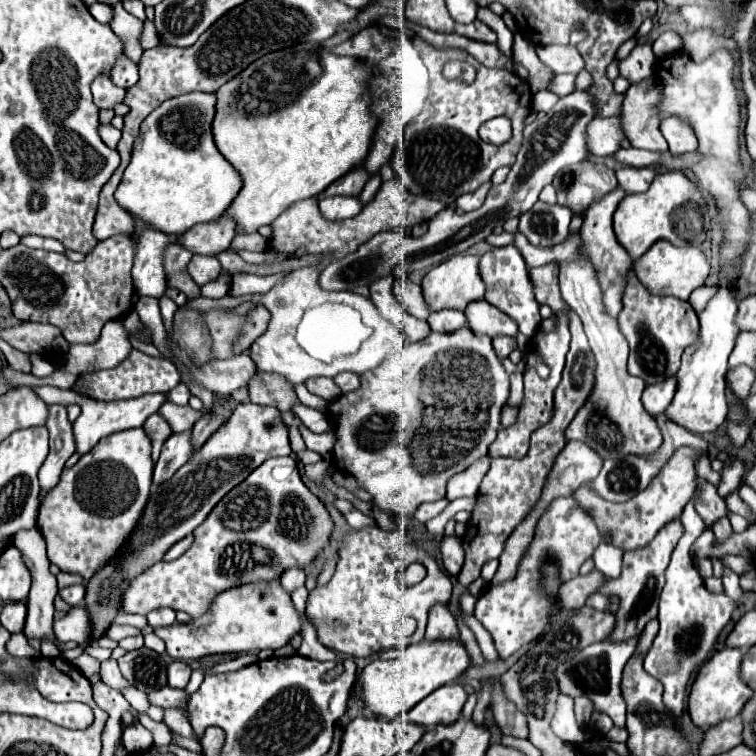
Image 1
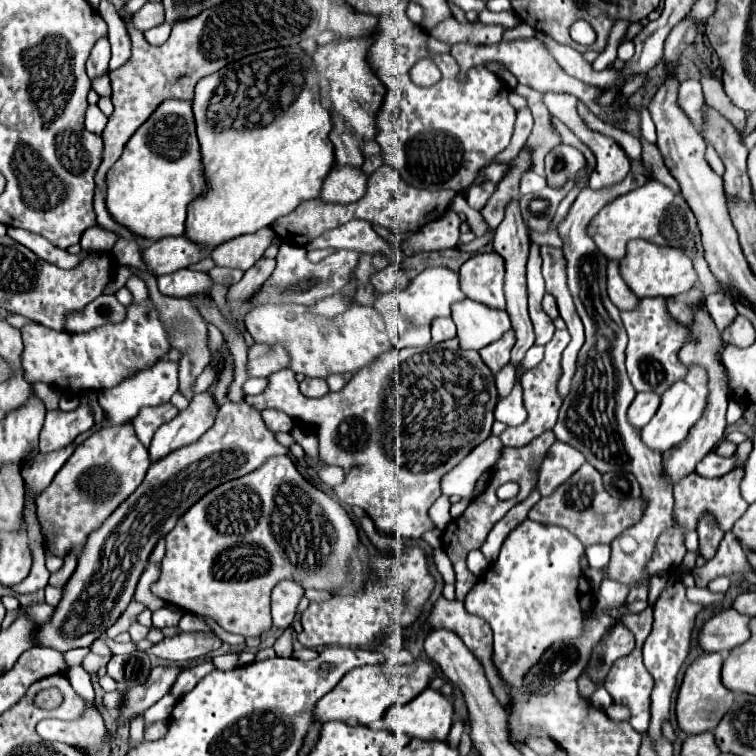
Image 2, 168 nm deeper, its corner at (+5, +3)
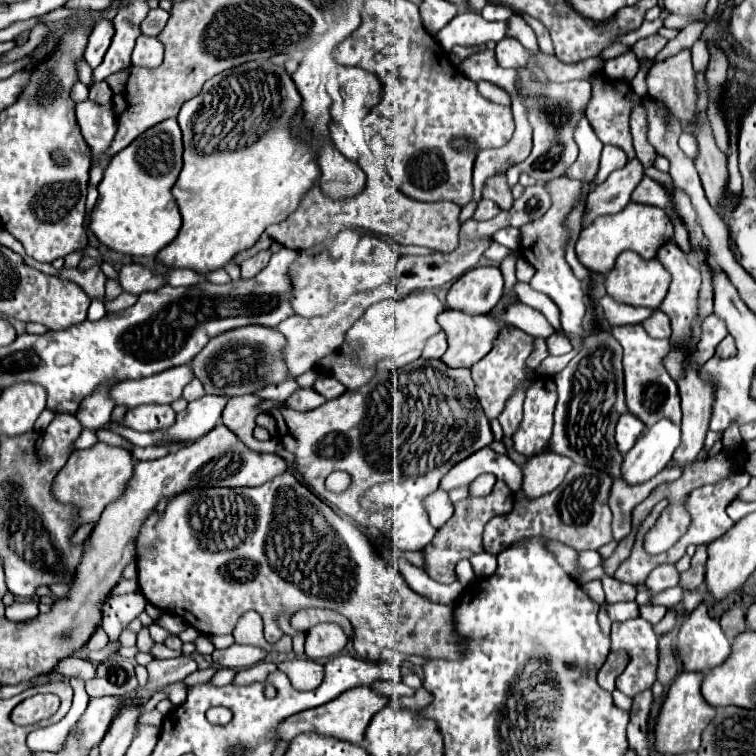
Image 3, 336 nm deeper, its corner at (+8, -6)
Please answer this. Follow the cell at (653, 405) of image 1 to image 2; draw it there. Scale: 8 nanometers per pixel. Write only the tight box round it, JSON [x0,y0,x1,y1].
[628,393,660,429]

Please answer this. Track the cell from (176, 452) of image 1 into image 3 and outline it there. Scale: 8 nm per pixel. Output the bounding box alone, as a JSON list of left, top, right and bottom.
[115,396,227,446]

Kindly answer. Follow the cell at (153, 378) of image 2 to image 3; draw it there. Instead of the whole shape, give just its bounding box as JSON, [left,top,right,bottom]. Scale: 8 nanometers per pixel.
[109,366,193,408]

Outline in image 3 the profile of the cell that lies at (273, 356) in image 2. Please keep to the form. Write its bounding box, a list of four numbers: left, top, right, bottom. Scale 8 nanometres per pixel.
[279,292,377,378]

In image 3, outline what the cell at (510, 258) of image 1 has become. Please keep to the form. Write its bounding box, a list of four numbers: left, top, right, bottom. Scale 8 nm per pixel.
[447,266,503,314]

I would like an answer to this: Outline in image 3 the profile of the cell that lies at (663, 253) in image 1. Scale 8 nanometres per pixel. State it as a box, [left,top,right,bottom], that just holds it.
[605,252,669,310]

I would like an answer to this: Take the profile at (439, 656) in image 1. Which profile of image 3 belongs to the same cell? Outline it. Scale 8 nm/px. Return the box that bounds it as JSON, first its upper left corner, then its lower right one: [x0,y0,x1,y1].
[279,686,391,744]

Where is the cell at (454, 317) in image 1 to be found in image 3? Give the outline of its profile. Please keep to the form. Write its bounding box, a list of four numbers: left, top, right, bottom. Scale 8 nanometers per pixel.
[423,332,447,358]

